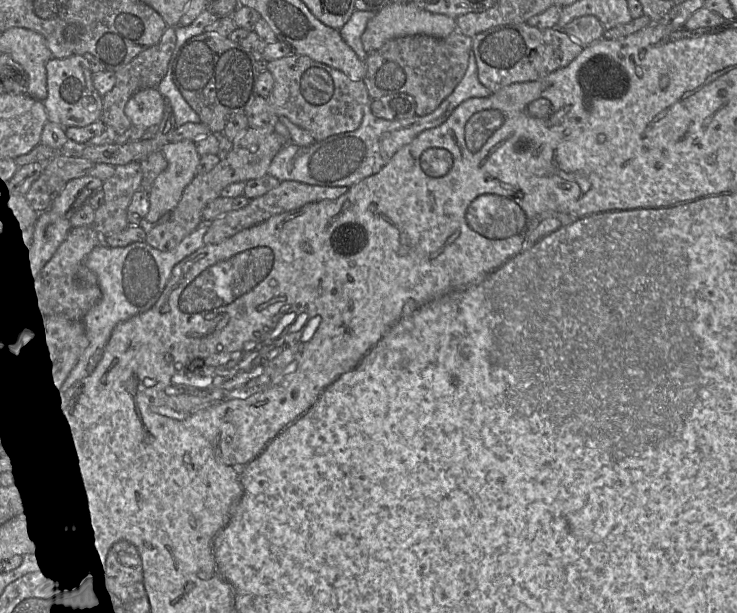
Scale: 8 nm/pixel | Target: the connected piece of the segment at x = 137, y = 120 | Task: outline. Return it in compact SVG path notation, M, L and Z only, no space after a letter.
M157 88L136 92L125 105L125 114L132 125L149 129L156 127L163 118L165 99Z

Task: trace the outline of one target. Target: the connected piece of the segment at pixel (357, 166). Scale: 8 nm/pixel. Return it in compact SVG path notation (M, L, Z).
M471 50L468 68L463 79L432 113L390 121L376 117L371 110L371 105L365 106L362 122L356 130L336 134L322 141L315 141L310 146L298 146L287 142L273 158L267 172L280 182L292 180L311 185L350 187L381 171L398 150L409 144L421 132L443 124L455 108L465 100L488 97L491 94L492 92L478 79L477 63L473 50Z

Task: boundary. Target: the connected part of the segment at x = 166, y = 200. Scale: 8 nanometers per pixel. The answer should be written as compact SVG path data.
M191 140L169 142L162 147L161 152L167 161L167 167L152 184L146 225L155 225L163 215L172 213L184 189L196 176L201 157Z

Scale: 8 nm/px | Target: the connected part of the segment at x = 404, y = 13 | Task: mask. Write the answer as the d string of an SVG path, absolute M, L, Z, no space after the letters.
M391 3L368 21L361 36L361 41L367 53L381 48L386 42L410 35L427 35L437 38L445 38L457 30L456 18L429 12L415 3L395 4Z

